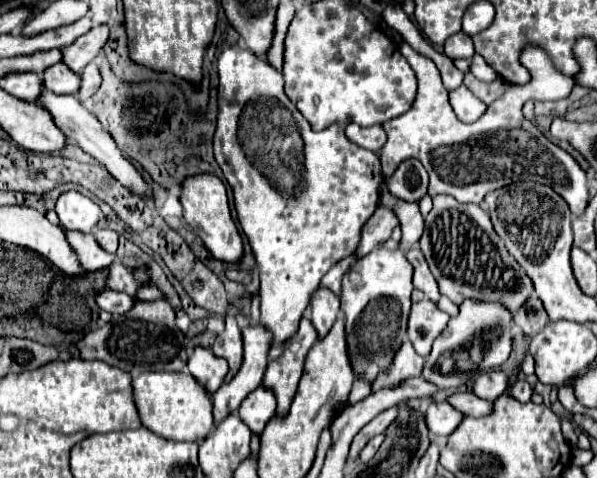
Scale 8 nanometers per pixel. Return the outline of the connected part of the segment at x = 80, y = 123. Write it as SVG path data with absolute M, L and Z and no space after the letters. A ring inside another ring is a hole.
M43 90L43 94L39 94L37 102L43 104L45 110L49 110L51 118L55 118L55 124L59 126L59 130L63 130L63 134L65 134L67 140L77 142L87 154L91 154L93 158L97 158L99 164L103 164L123 186L131 188L139 196L145 196L145 192L149 192L147 182L141 178L141 174L135 170L135 166L127 158L123 158L123 154L117 150L113 138L103 130L101 122L89 110L85 110L75 96L59 96L59 94L53 94L49 90Z

